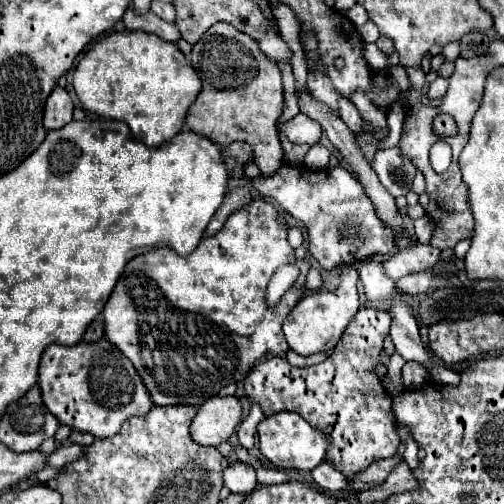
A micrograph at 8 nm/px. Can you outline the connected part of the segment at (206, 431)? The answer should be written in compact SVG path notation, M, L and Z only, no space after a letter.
M236 396L210 398L196 412L190 424L190 436L202 446L218 446L226 442L242 420L242 406Z

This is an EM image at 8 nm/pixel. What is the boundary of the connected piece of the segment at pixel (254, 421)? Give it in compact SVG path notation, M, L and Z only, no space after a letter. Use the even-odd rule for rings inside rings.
M252 404L252 410L250 414L242 420L240 428L238 428L238 442L244 446L244 448L252 448L254 446L254 434L256 434L256 426L264 420L262 412L260 412L260 406L258 404Z

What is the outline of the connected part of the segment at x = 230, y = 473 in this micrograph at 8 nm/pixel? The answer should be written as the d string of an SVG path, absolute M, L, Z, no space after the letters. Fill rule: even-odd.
M244 462L230 464L224 470L224 486L232 494L250 494L254 490L254 486L256 486L256 472L254 472L254 468L244 464Z

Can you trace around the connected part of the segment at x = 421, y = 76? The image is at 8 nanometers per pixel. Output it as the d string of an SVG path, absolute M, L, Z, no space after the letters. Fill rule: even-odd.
M410 66L410 68L406 68L406 72L409 75L412 87L417 89L422 89L424 87L424 84L426 82L425 73L421 68Z

